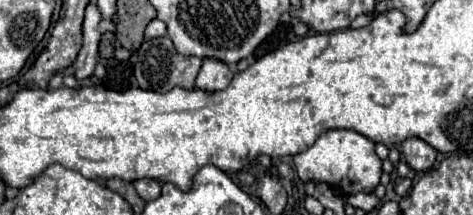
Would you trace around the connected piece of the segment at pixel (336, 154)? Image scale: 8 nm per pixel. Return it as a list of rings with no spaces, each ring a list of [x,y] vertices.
[[[328,130],[304,152],[292,156],[294,168],[304,182],[328,184],[340,196],[352,196],[358,192],[372,194],[380,184],[382,160],[374,152],[374,142],[354,130]]]

